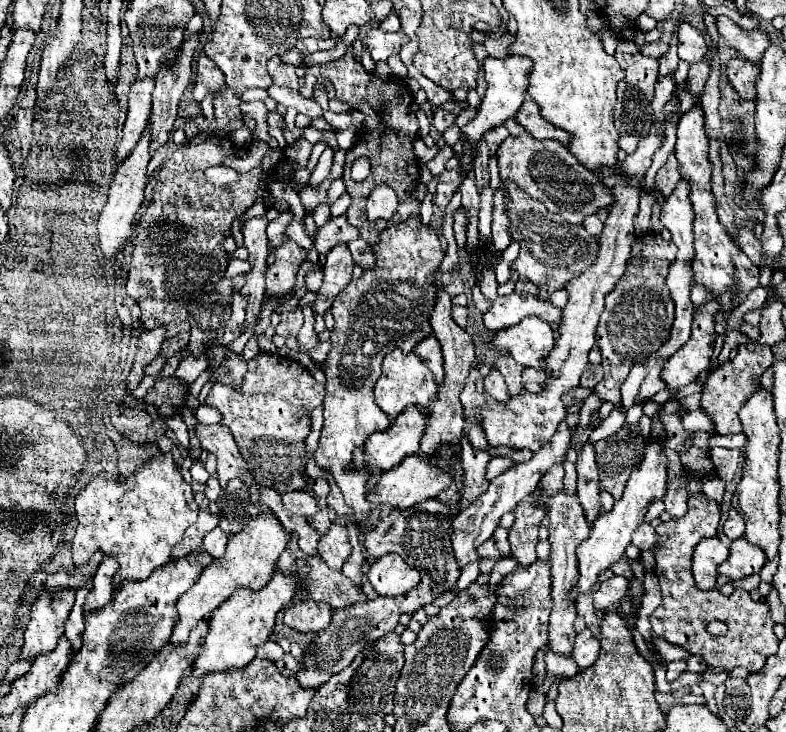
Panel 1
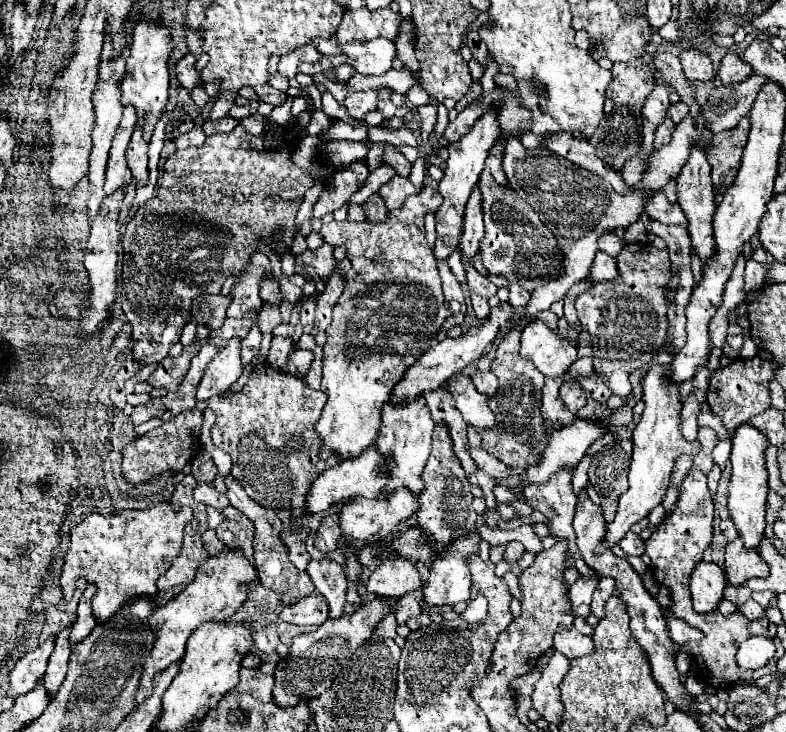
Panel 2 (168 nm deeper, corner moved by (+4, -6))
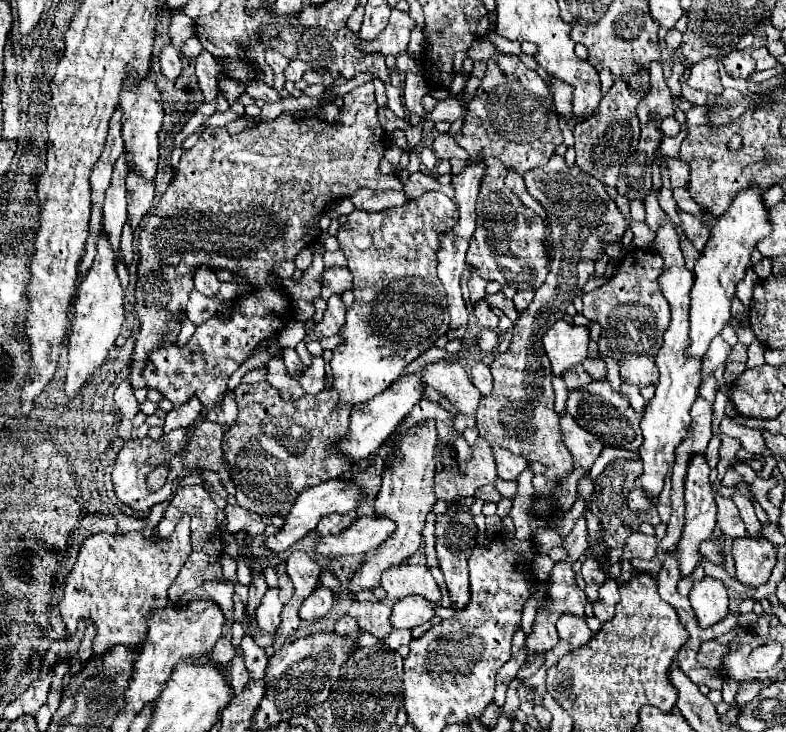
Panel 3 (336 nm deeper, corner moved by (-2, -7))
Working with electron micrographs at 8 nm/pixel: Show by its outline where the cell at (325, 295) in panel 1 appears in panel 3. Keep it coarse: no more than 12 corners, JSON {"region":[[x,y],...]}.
{"region":[[341,295],[327,301],[323,319],[315,325],[319,339],[331,337],[343,327],[345,303]]}

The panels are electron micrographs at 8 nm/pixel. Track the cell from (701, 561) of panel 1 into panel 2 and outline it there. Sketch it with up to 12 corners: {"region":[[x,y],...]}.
{"region":[[701,560],[691,572],[693,610],[717,610],[727,586],[715,562]]}

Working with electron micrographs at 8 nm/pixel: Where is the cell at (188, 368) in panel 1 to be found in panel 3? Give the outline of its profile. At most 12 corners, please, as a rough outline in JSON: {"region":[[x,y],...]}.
{"region":[[189,399],[165,417],[165,433],[189,427],[201,415],[201,401]]}

